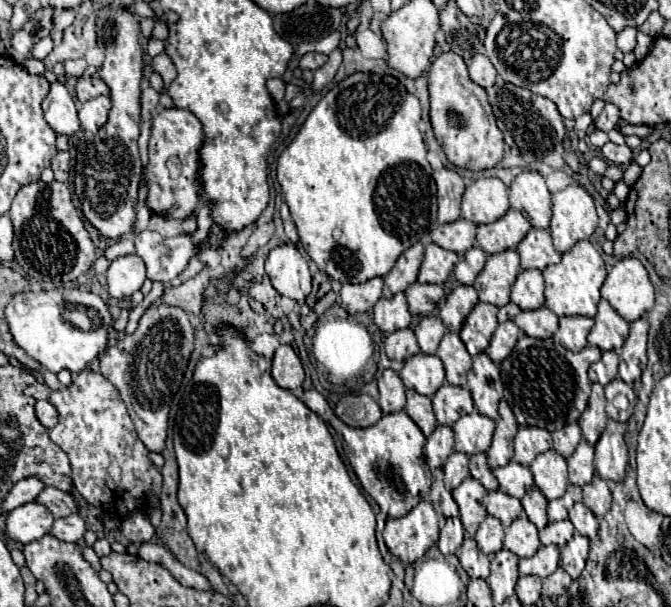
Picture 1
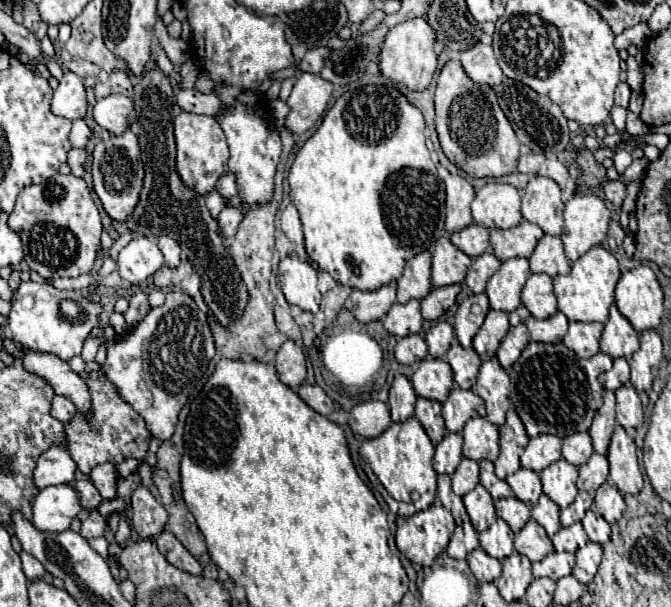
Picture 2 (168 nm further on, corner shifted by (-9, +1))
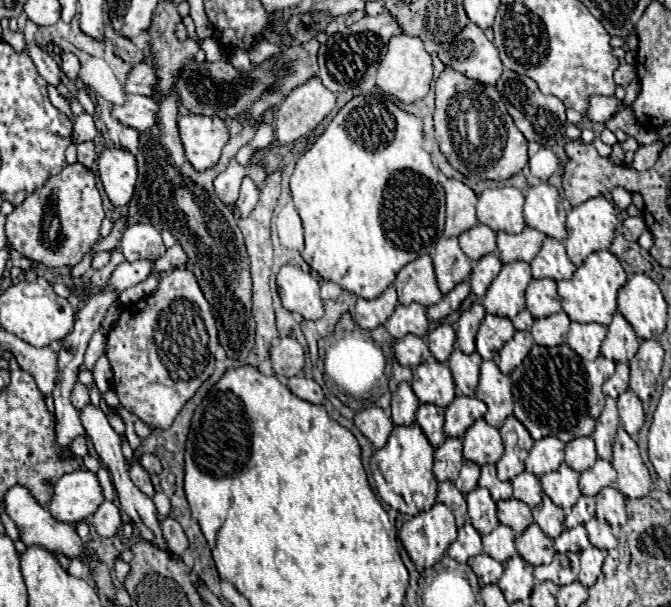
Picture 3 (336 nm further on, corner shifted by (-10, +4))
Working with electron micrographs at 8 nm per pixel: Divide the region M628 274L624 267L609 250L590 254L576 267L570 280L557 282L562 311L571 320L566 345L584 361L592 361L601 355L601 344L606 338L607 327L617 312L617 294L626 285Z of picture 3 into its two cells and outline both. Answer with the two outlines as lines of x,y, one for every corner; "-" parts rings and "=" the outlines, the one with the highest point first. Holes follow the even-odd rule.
609,250
590,254
584,262
576,267
570,280
557,282
562,311
566,312
571,322
584,324
596,323
608,327
617,312
617,294
626,285
628,274
624,267
=
571,322
565,343
584,361
592,361
601,355
606,334
607,327
600,324

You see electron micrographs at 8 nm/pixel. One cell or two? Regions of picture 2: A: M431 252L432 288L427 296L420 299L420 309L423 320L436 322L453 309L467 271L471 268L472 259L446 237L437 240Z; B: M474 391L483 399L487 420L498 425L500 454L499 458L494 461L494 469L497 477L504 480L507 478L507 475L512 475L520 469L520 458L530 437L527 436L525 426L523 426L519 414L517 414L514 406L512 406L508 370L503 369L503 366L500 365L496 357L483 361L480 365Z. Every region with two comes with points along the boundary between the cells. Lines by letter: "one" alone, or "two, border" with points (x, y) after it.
A: two, border (462, 285), (453, 283), (432, 287)
B: two, border (511, 405), (506, 410), (503, 423), (498, 426)

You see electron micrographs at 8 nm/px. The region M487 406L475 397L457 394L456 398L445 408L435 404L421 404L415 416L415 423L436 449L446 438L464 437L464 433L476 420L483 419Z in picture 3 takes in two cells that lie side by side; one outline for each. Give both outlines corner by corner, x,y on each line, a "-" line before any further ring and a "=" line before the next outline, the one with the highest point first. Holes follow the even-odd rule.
457,394
445,409
444,433
449,438
464,437
464,433
476,420
483,419
487,406
475,397
=
421,404
416,412
415,423
420,426
434,449
445,442
447,438
447,434
444,433
445,408
435,404

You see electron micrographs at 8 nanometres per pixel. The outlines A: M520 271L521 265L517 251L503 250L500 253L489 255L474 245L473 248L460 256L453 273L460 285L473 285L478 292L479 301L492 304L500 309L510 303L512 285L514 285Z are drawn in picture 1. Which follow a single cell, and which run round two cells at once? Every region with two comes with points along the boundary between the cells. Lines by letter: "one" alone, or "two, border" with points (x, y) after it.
A: two, border (489, 255), (485, 259), (483, 268), (475, 277), (473, 285)

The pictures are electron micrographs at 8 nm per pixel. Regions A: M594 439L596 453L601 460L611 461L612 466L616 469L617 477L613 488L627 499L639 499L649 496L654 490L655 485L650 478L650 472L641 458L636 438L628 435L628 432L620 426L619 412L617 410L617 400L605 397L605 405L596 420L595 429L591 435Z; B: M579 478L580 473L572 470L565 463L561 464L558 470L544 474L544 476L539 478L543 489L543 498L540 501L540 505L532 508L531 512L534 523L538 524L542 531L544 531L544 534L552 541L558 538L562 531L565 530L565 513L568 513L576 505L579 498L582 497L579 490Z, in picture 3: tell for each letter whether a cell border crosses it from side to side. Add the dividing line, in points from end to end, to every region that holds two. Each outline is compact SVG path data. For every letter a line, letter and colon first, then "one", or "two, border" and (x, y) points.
A: two, border (620, 426), (612, 443), (611, 460)
B: two, border (543, 495), (547, 495), (564, 513)

